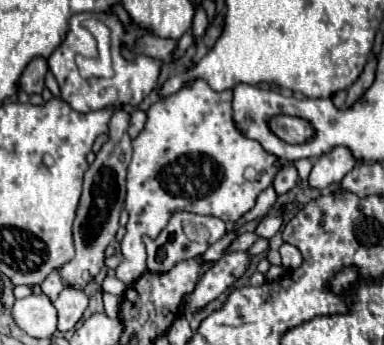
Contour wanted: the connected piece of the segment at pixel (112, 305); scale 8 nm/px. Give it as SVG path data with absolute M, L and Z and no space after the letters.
M103 293L103 303L105 303L105 313L111 319L119 319L119 305L121 305L123 297L119 295L111 295L111 293Z

